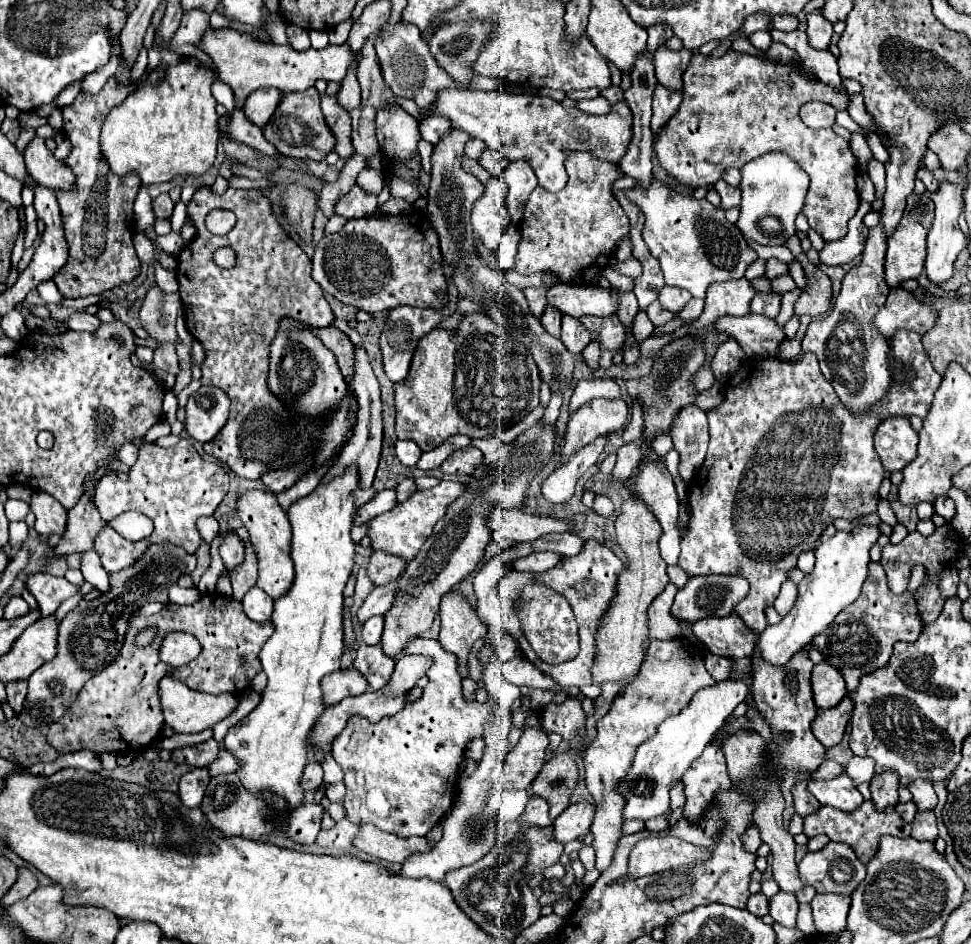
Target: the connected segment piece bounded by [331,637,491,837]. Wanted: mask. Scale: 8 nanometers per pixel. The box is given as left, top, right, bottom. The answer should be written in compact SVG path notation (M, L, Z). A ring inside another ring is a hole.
M419 637L419 639L415 639L415 641L407 647L407 653L401 653L397 658L399 659L405 655L429 655L429 657L433 657L433 661L435 661L435 665L427 671L429 683L427 683L423 695L421 695L417 701L407 703L405 709L401 709L401 711L395 713L393 717L383 717L383 719L377 721L377 723L369 723L365 717L359 717L359 715L349 717L345 729L335 737L335 745L331 745L331 753L333 753L335 761L341 765L343 773L345 773L345 779L343 779L343 781L345 781L345 787L347 787L347 795L345 795L345 799L343 799L343 805L345 805L347 817L349 817L353 823L357 823L357 825L371 823L371 825L375 825L375 827L379 827L379 829L383 829L383 831L387 831L387 833L393 833L393 835L397 835L397 837L427 835L427 833L431 831L431 827L437 825L439 819L443 819L443 815L445 815L445 813L449 811L449 807L453 805L453 793L455 793L455 789L457 789L457 771L459 771L459 765L461 765L461 761L463 761L463 753L465 753L465 749L467 749L467 743L473 741L475 737L483 737L485 721L489 721L489 717L491 717L491 705L489 705L489 703L467 701L467 699L463 697L461 677L459 677L459 671L457 671L457 657L455 657L451 651L445 651L445 649L441 647L439 641L435 641L435 639L421 639L421 637Z

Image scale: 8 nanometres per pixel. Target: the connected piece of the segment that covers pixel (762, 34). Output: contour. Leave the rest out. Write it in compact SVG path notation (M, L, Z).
M757 31L749 37L749 41L751 41L751 45L755 45L755 49L765 51L771 45L771 35L767 31Z

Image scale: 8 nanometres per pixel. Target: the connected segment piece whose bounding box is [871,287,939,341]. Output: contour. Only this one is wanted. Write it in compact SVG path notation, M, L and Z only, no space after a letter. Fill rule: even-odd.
M903 287L889 289L885 305L873 317L873 327L889 341L899 329L925 335L937 323L937 309L921 303L911 291Z

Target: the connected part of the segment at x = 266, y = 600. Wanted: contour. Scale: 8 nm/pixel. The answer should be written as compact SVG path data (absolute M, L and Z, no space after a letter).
M253 587L245 597L243 597L243 611L247 613L249 619L257 621L257 623L267 623L271 621L271 613L273 613L273 599L263 593L259 587Z

